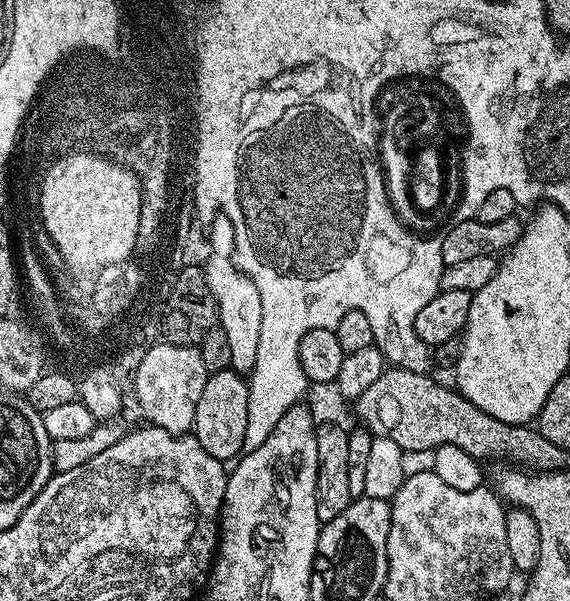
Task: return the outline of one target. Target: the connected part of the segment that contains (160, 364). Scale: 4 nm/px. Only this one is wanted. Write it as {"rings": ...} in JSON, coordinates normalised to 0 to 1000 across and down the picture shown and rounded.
{"rings":[[[279,566],[258,582],[246,602],[244,616],[237,621],[232,657],[242,666],[261,705],[296,720],[326,724],[339,715],[344,671],[351,671],[363,626],[358,597],[351,597],[351,584],[340,574],[304,574]]]}

